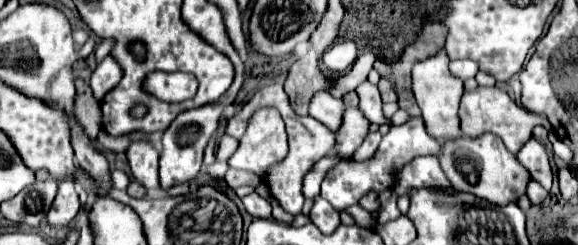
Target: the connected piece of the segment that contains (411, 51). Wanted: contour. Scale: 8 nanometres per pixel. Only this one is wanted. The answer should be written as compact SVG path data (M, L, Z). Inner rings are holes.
M428 23L422 31L422 35L404 49L402 53L402 59L400 63L396 63L392 69L390 65L382 67L380 73L384 77L390 77L390 79L406 79L408 85L410 85L410 69L414 63L418 61L426 61L428 57L434 57L440 49L444 49L444 43L446 43L446 35L448 35L448 27L442 25L442 23Z

